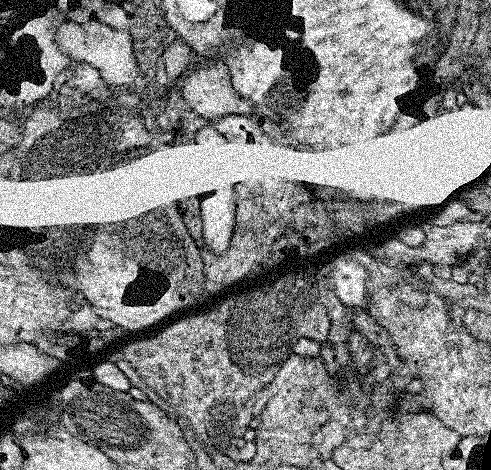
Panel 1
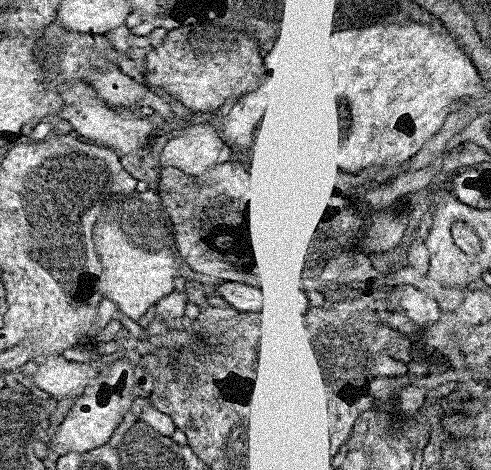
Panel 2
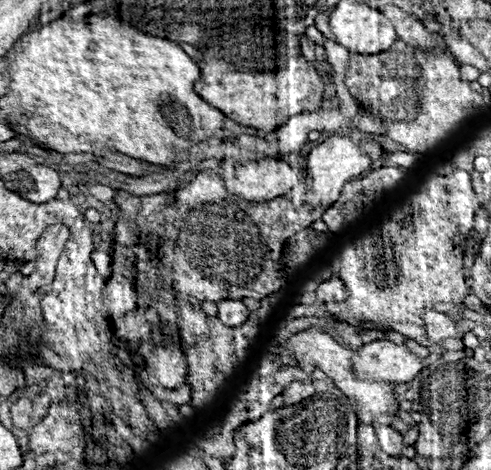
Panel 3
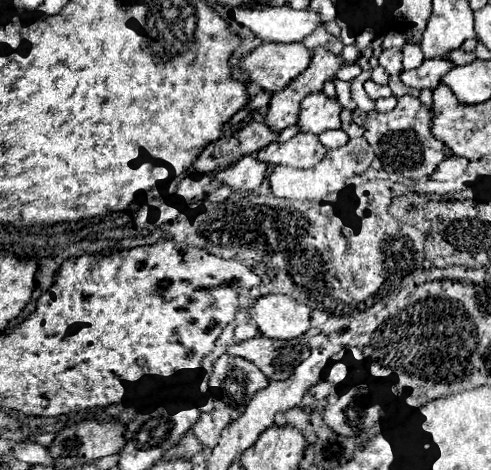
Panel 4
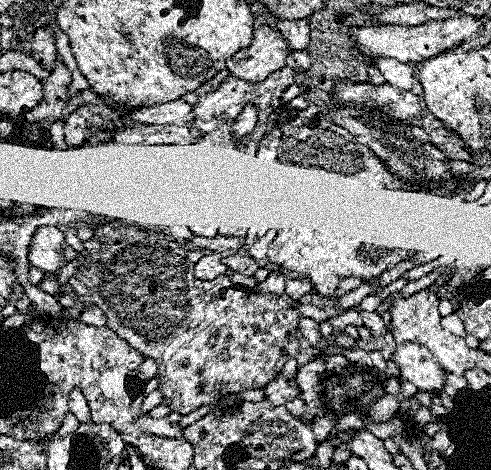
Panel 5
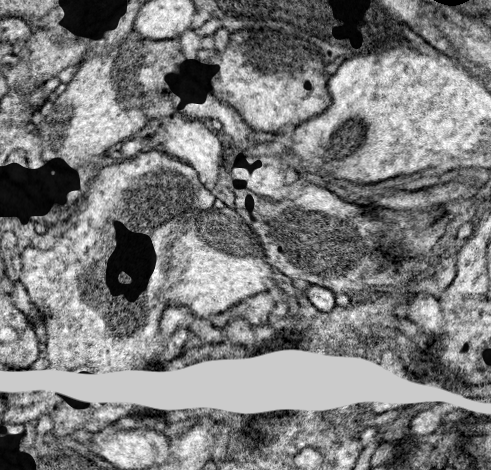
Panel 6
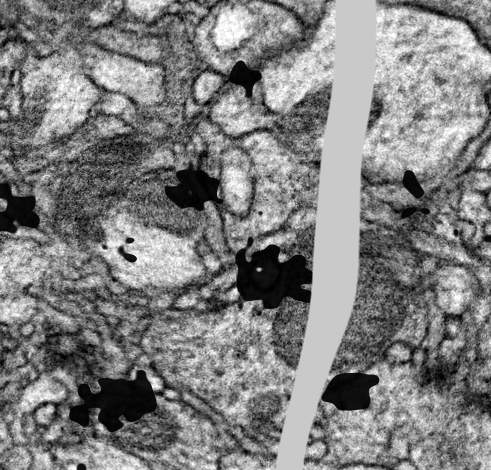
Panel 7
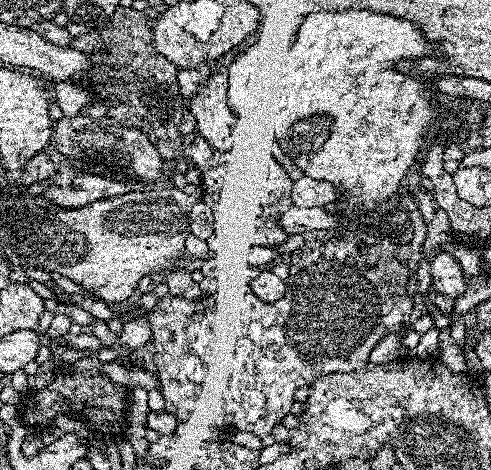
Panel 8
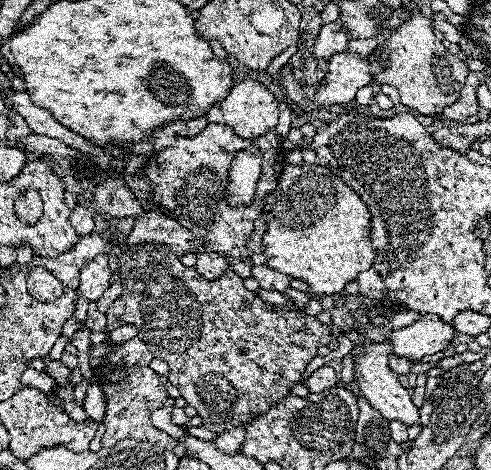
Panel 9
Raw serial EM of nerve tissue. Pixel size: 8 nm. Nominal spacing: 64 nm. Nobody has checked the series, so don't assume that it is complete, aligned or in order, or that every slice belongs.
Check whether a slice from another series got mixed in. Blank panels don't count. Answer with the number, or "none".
4

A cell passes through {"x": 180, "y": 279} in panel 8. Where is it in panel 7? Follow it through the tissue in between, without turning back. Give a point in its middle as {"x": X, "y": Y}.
{"x": 189, "y": 302}

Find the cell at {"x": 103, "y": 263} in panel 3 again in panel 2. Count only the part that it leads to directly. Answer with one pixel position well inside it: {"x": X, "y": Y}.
{"x": 419, "y": 258}

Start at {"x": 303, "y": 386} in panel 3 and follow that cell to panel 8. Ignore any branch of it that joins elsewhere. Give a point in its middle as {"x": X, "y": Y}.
{"x": 162, "y": 425}

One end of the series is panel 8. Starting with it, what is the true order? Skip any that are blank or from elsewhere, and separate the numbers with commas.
8, 5, 7, 1, 9, 2, 6, 3

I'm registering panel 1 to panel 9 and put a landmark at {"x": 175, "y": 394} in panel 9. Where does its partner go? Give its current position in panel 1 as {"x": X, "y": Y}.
{"x": 254, "y": 425}

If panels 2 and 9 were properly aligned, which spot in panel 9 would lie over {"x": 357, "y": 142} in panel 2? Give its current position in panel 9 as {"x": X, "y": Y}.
{"x": 140, "y": 101}

